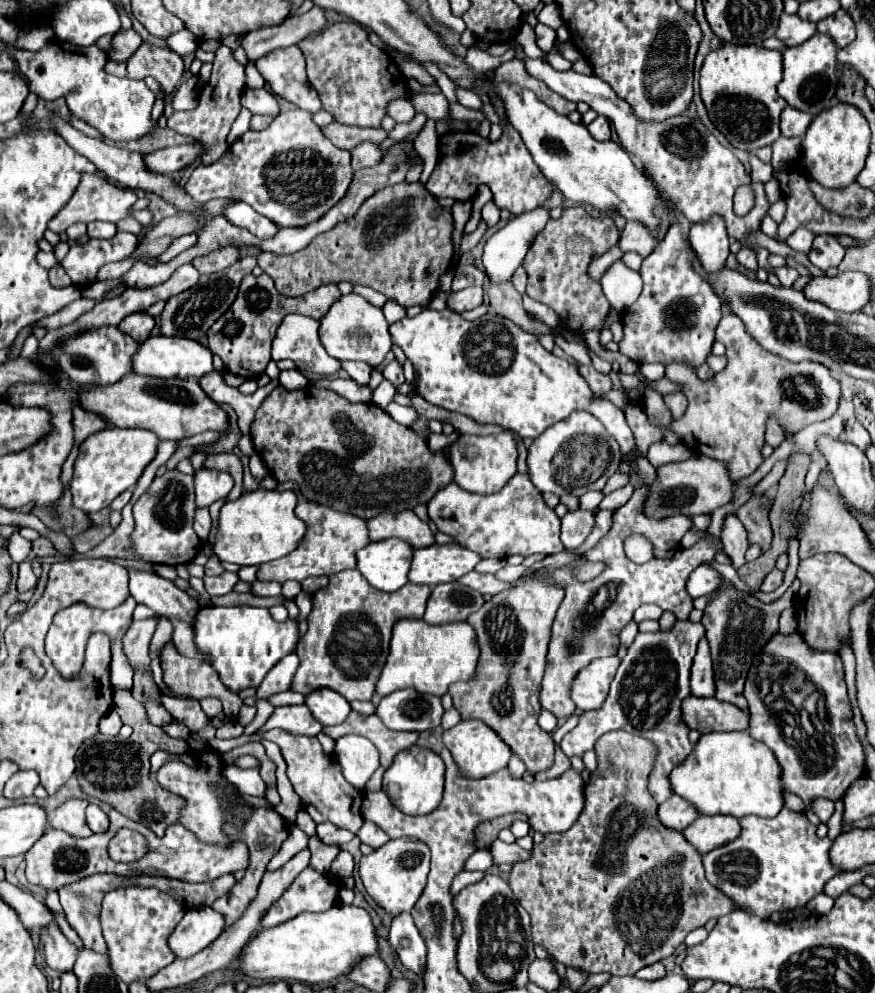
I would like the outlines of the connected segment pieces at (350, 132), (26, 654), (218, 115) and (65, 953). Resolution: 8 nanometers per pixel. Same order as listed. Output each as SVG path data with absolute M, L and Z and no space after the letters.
M331 123L327 127L323 127L325 135L329 135L331 143L351 151L353 147L357 147L359 143L371 141L371 143L381 143L383 139L387 139L387 133L383 129L365 129L365 127L349 127L349 125L341 125L341 123Z
M26 648L23 653L21 653L21 663L39 679L39 677L43 677L43 673L45 673L45 669L41 667L41 663L39 663L39 659L35 657L35 653L32 649Z
M219 45L219 49L215 51L211 79L199 91L197 109L195 111L173 111L173 115L167 119L167 127L175 129L181 135L191 135L193 139L199 139L205 145L205 152L202 155L204 165L221 159L228 150L227 133L235 117L239 115L243 89L245 89L245 65L235 61L233 49L229 49L227 45Z
M55 921L41 927L39 939L43 943L45 963L49 967L57 969L59 973L73 969L73 965L77 961L77 947L67 941L67 937L61 933L61 929L57 927Z

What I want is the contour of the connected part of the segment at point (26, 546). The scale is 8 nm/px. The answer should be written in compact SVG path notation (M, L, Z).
M16 531L9 538L8 551L13 561L19 564L28 557L31 542L21 537L19 531Z

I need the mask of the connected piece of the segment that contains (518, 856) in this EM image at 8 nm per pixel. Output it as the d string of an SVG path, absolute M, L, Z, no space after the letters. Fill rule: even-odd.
M499 839L491 845L491 851L493 851L493 861L495 861L495 865L501 865L501 863L515 865L515 863L527 861L527 859L531 857L531 851L521 849L517 843L507 845L507 843L499 841Z

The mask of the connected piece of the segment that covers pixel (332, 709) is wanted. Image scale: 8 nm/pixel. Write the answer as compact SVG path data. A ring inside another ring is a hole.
M319 689L305 695L305 705L311 715L323 725L339 725L351 711L349 703L331 689Z

